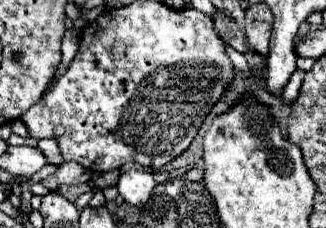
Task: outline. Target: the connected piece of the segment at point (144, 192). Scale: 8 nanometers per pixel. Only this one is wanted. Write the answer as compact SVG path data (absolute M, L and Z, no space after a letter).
M128 171L118 179L118 191L126 203L134 207L142 207L154 189L156 181L150 171Z

